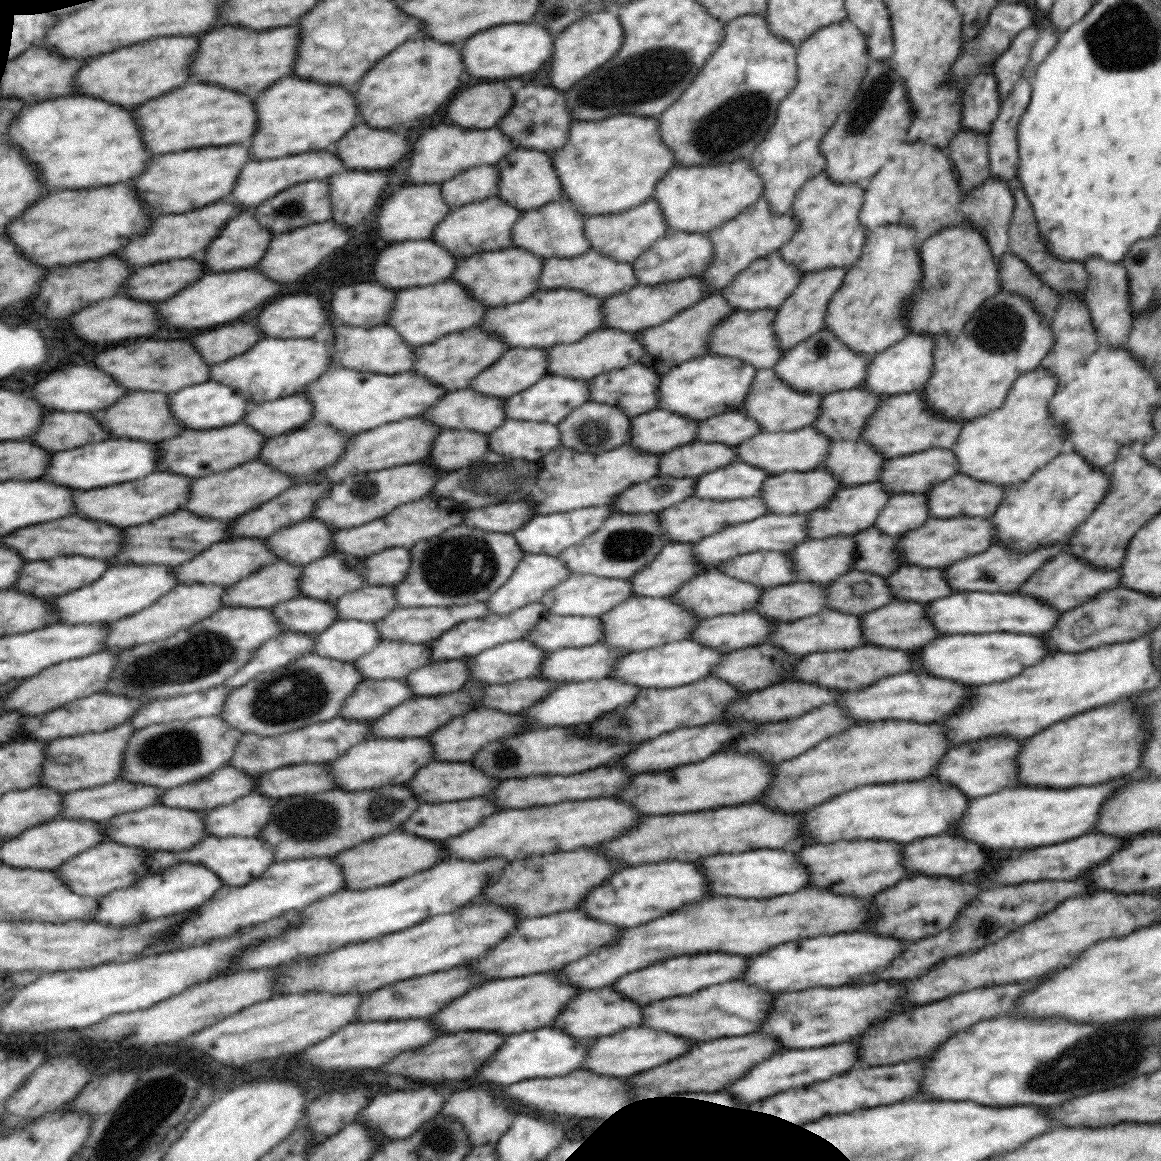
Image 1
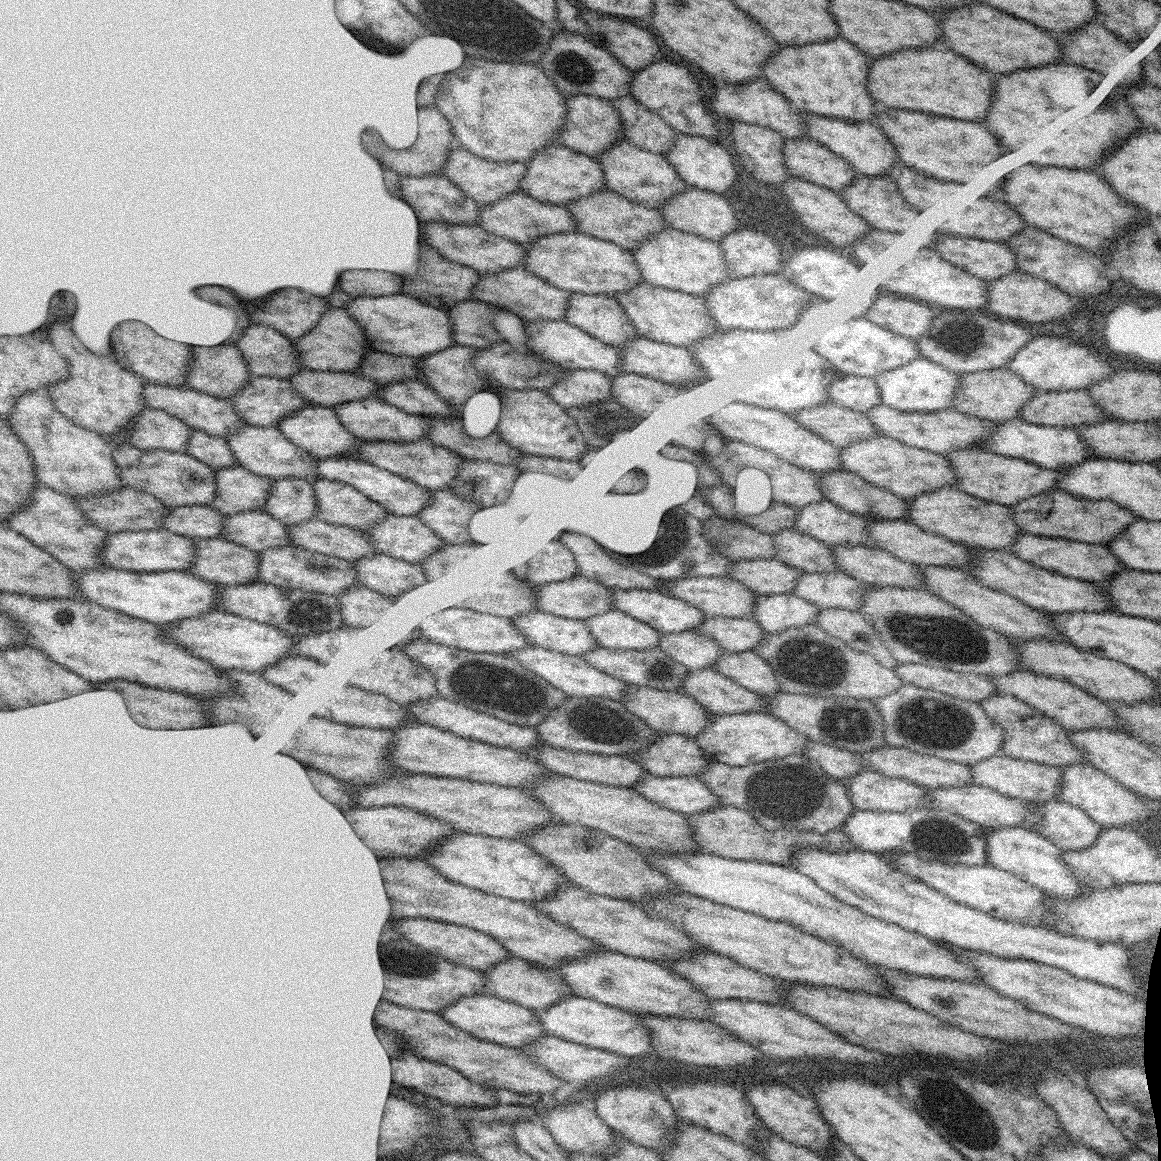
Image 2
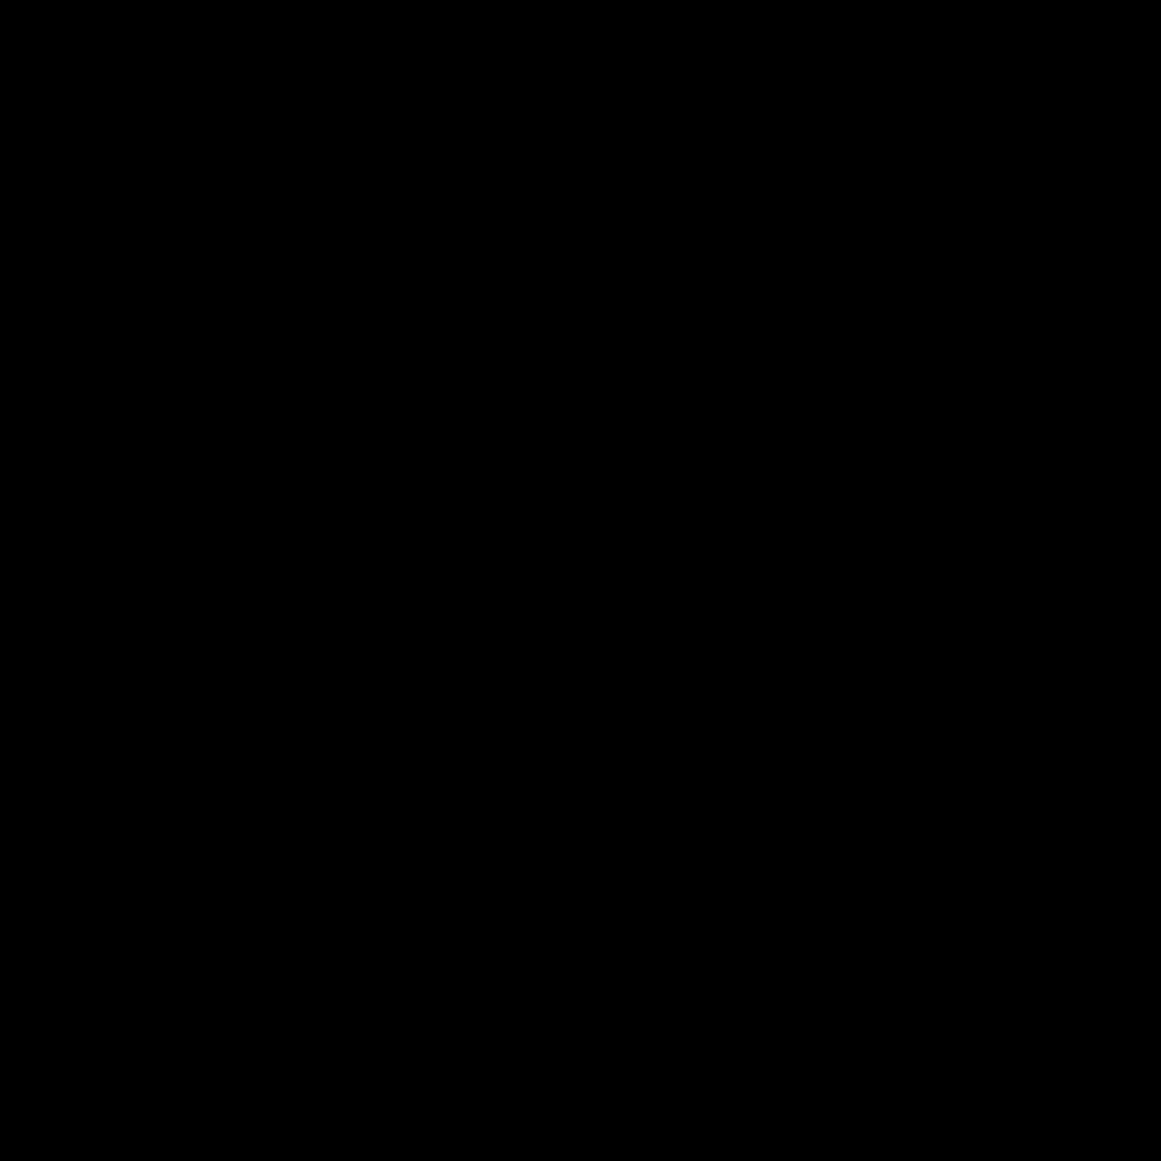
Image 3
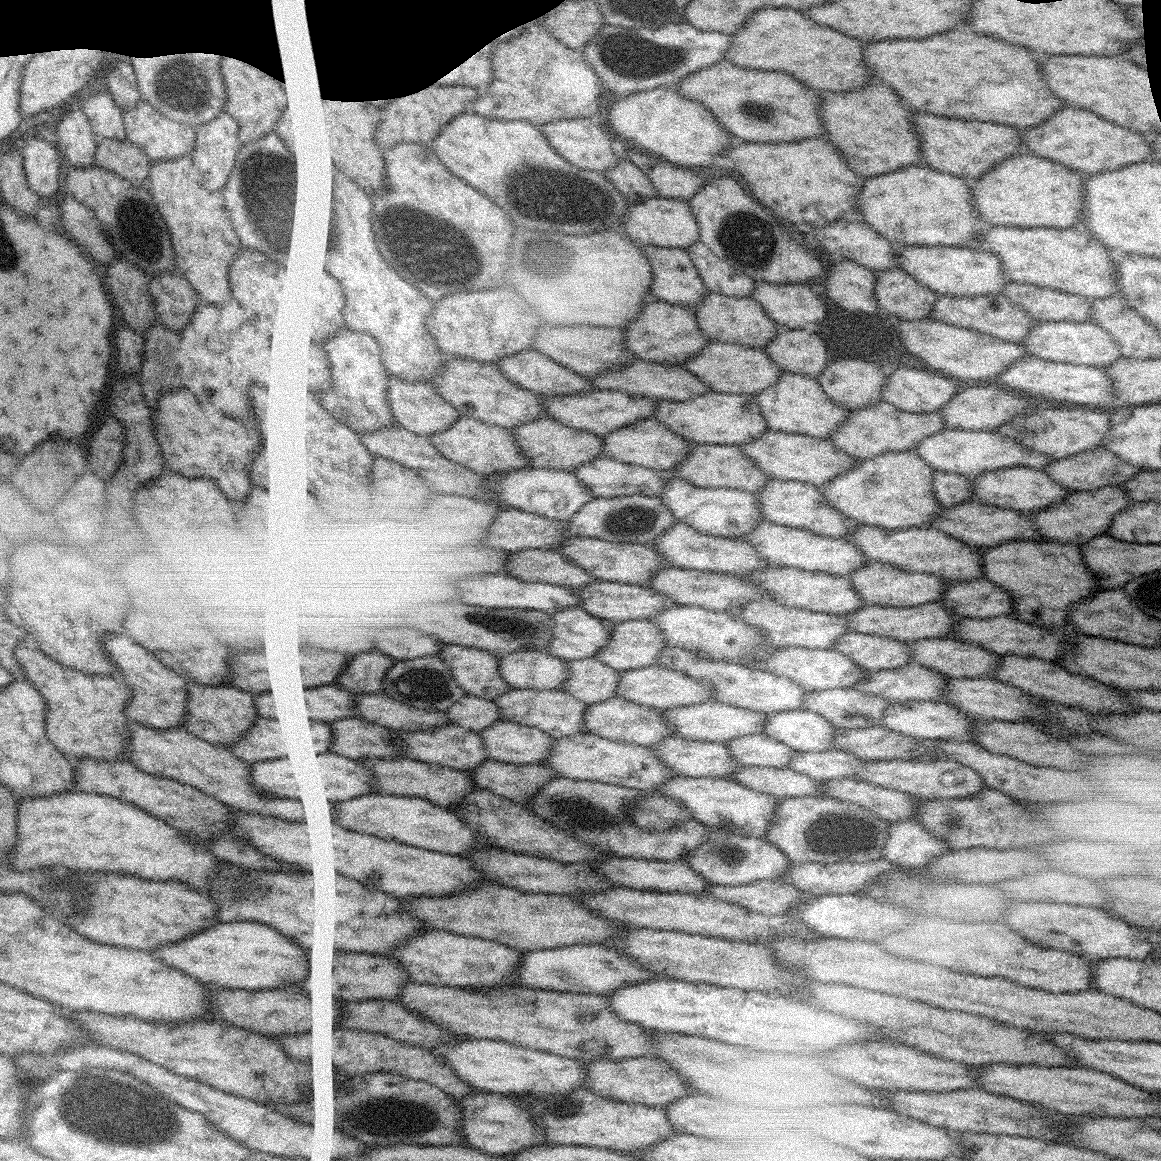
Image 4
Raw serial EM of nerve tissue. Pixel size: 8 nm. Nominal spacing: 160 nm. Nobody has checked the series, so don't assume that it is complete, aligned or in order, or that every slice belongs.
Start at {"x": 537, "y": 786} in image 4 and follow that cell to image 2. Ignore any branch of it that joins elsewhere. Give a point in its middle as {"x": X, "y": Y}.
{"x": 361, "y": 608}

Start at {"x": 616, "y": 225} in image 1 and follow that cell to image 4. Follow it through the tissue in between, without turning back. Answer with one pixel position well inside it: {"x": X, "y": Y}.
{"x": 588, "y": 350}

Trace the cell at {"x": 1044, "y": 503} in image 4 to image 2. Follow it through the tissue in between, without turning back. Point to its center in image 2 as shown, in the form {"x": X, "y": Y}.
{"x": 921, "y": 385}

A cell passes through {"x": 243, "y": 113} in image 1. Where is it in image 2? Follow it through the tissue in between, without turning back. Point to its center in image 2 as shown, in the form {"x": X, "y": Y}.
{"x": 930, "y": 80}

